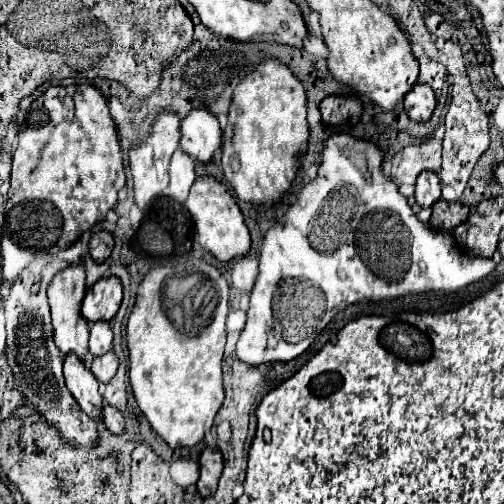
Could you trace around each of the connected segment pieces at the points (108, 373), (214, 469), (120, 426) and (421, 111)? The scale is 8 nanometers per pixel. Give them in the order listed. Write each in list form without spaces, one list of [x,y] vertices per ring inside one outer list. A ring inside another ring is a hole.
[[[106,352],[102,356],[96,356],[92,360],[92,366],[90,366],[92,374],[100,380],[100,382],[110,382],[118,370],[118,358],[114,352]]]
[[[206,446],[200,452],[200,480],[198,480],[200,496],[206,498],[216,492],[220,474],[222,474],[222,454],[218,448]]]
[[[104,404],[102,410],[102,424],[112,432],[112,434],[122,434],[124,432],[124,416],[118,408]]]
[[[416,84],[406,96],[404,96],[404,110],[414,122],[426,122],[432,116],[432,110],[436,106],[434,92],[428,84]]]

